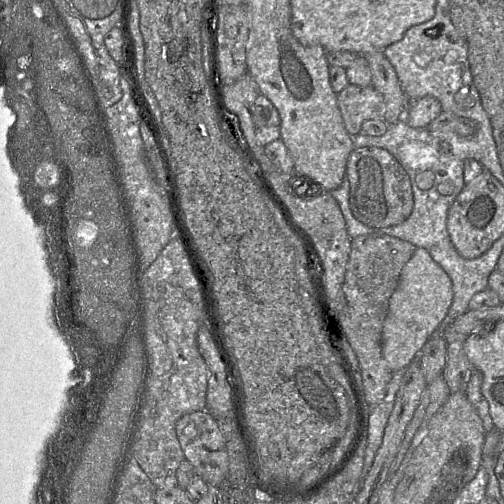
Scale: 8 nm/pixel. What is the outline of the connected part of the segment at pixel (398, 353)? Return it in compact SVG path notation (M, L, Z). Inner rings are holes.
M416 248L401 271L382 327L382 355L391 372L406 368L418 357L422 347L446 318L453 296L453 284L449 275L425 249Z

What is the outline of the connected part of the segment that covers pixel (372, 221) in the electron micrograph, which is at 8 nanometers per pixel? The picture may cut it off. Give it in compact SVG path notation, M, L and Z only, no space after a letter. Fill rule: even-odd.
M379 147L353 149L347 165L349 205L356 220L371 228L387 228L401 224L411 215L414 196L410 178L399 161Z

